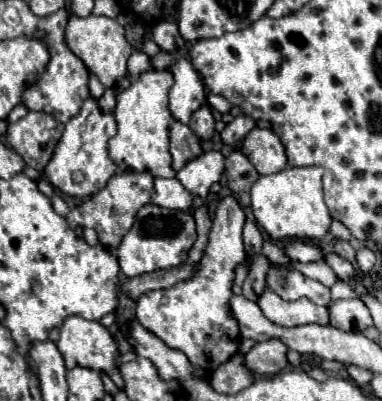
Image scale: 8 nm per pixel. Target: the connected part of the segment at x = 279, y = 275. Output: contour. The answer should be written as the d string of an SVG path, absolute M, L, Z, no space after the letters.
M270 269L268 271L268 287L272 287L272 291L276 291L282 299L288 301L296 301L300 297L308 297L318 305L330 305L330 289L324 287L322 283L304 277L300 271L290 271L290 269Z

